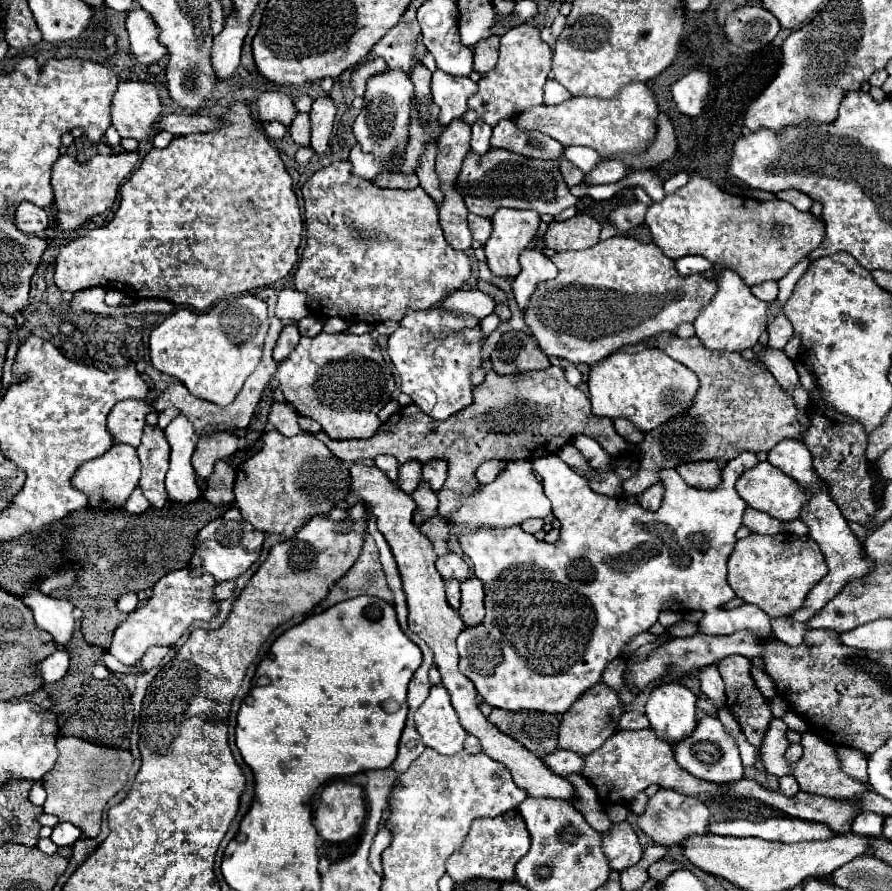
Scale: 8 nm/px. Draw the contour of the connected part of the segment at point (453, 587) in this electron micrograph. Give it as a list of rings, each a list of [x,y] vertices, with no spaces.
[[[446,580],[446,598],[448,598],[448,604],[458,610],[460,606],[460,584],[458,580]]]

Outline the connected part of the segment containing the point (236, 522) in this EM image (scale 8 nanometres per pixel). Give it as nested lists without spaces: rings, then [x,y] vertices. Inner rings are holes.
[[[230,508],[224,516],[216,518],[214,522],[206,524],[196,538],[196,550],[192,556],[192,570],[194,574],[212,574],[216,582],[236,580],[244,574],[254,562],[260,558],[260,550],[264,544],[264,534],[254,530],[240,514],[238,508]]]

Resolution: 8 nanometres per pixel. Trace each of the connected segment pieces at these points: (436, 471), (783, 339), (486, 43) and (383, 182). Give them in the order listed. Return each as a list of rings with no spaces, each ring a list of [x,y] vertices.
[[[432,460],[424,466],[424,472],[422,472],[424,480],[434,488],[434,492],[438,492],[444,482],[446,482],[446,462],[444,460]]]
[[[780,314],[780,316],[770,324],[768,334],[770,334],[770,342],[768,342],[768,344],[776,346],[776,348],[784,348],[786,342],[792,338],[794,328],[792,328],[792,324],[788,322],[788,318],[786,318],[784,314]]]
[[[492,34],[484,40],[480,40],[476,46],[474,46],[474,70],[478,74],[486,74],[490,72],[496,62],[498,62],[498,46],[500,46],[500,36]]]
[[[384,173],[380,174],[378,178],[374,178],[372,182],[374,182],[376,186],[380,186],[380,188],[408,190],[418,186],[418,177],[414,176],[414,174]]]

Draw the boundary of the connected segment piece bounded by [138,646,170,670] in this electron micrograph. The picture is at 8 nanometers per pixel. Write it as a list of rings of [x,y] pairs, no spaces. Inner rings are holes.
[[[154,646],[154,648],[150,648],[150,650],[140,658],[138,666],[140,666],[142,670],[152,670],[168,652],[170,652],[170,648],[166,648],[166,646]]]

